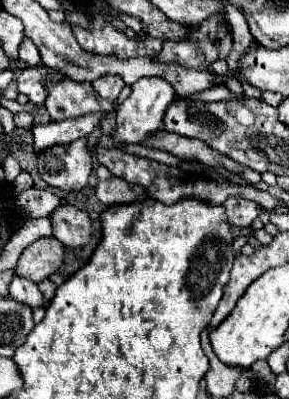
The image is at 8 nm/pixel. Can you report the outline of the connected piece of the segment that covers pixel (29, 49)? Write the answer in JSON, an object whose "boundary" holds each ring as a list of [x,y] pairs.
{"boundary":[[[29,39],[21,41],[21,45],[19,45],[19,59],[25,61],[29,67],[33,67],[33,65],[37,67],[41,63],[41,57],[39,57],[37,47],[33,45],[33,41],[29,41]]]}

